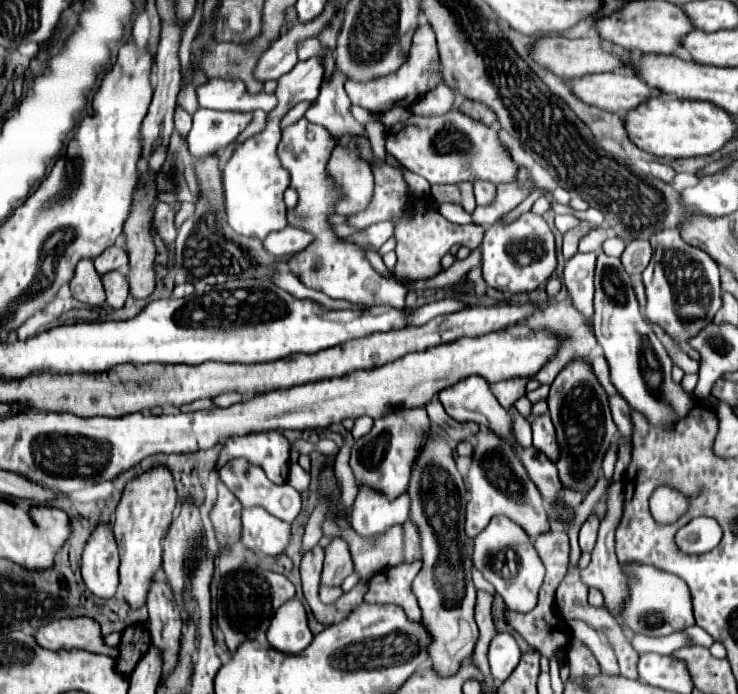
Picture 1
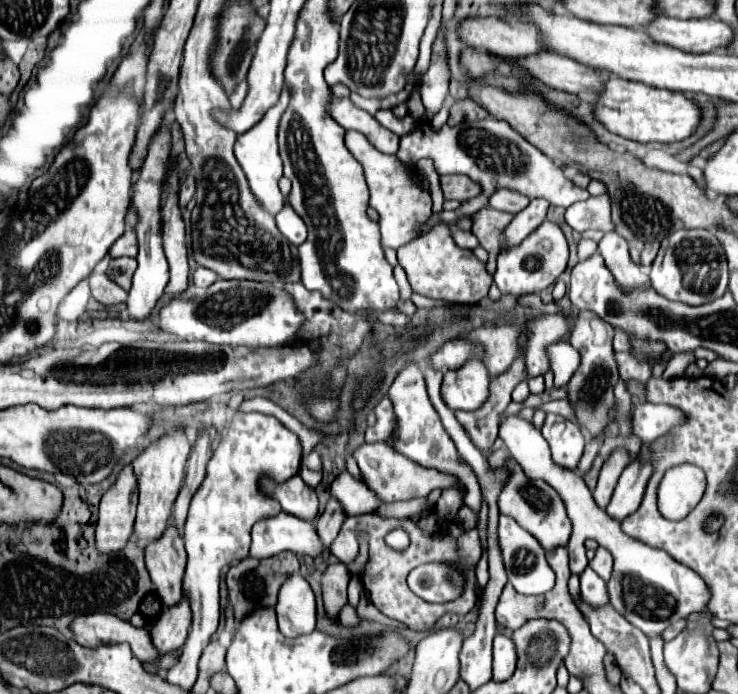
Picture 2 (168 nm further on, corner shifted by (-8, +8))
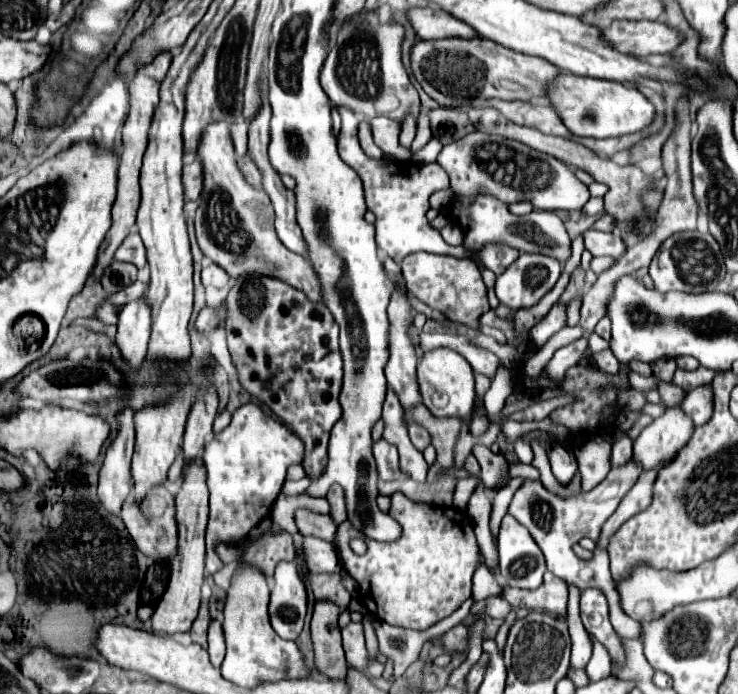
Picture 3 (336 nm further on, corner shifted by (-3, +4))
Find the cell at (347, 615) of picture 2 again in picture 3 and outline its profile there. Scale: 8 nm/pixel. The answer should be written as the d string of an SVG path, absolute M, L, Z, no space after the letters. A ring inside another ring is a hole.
M354 621L348 623L342 629L342 643L344 643L344 653L346 653L348 665L354 665L354 667L358 667L358 669L362 669L362 671L366 671L368 675L374 675L374 677L382 675L382 665L368 661L362 623L354 623Z

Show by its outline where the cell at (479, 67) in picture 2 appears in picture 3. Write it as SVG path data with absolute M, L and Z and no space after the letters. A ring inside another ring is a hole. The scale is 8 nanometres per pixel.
M418 39L410 49L410 65L416 81L442 107L470 105L474 99L524 99L542 97L544 85L560 73L546 59L506 49L490 39Z

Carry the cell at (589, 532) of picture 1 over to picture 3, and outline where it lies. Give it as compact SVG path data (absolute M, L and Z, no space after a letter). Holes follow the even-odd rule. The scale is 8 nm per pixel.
M622 433L620 437L616 437L612 445L612 465L618 467L622 463L628 463L630 457L632 457L632 439L628 437L628 433Z

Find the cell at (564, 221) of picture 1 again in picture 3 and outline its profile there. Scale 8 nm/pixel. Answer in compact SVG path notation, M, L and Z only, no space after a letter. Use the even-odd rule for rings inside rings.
M591 197L583 207L582 211L585 215L594 216L604 210L604 201L601 197Z

